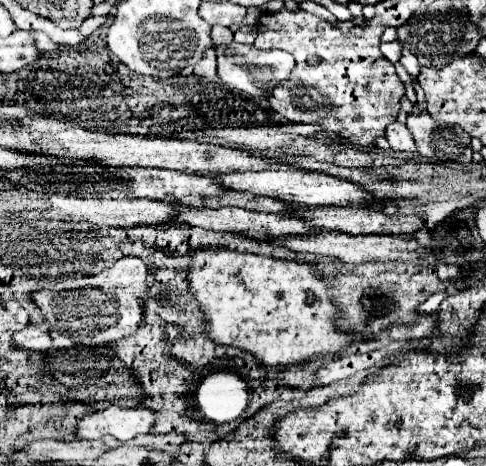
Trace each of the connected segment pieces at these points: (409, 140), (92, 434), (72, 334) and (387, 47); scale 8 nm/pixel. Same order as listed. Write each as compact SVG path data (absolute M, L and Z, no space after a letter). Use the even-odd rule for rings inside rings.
M392 122L386 128L386 140L390 142L392 150L400 150L400 152L416 152L416 144L412 134L408 132L408 128L400 122Z
M108 406L102 412L84 414L76 424L76 436L80 440L98 440L112 434L116 440L130 440L136 434L148 434L156 414L148 408L120 408Z
M120 258L112 268L86 278L66 278L54 286L32 290L32 300L40 308L44 320L60 334L82 346L104 346L112 340L130 336L138 330L146 300L146 266L140 258Z
M388 42L388 44L382 44L382 54L386 60L390 60L392 64L396 64L402 56L402 44L400 42Z

